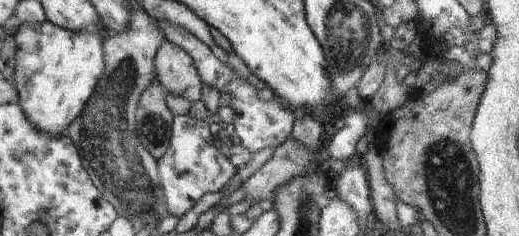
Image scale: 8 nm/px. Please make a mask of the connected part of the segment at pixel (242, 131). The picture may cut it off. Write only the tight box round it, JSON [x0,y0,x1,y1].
[160,22,294,153]

